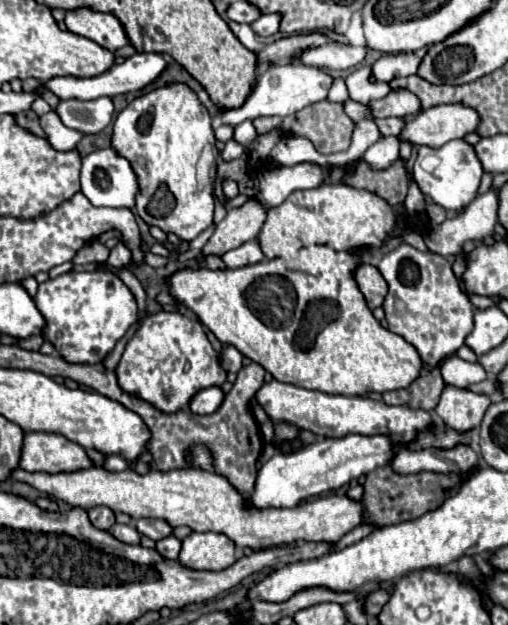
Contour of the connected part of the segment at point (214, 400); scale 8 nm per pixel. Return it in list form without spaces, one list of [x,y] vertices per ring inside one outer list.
[[[212,386],[212,388],[198,392],[198,396],[194,396],[194,400],[190,402],[190,410],[198,414],[212,414],[220,408],[222,400],[224,400],[224,392]]]

